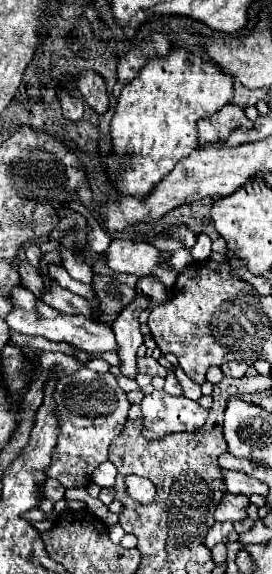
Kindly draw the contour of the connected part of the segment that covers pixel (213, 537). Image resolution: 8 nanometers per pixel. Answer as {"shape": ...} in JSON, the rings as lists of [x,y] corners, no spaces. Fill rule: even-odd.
{"shape":[[[214,523],[214,527],[206,535],[206,547],[212,549],[216,543],[226,541],[230,531],[232,531],[232,523]]]}

